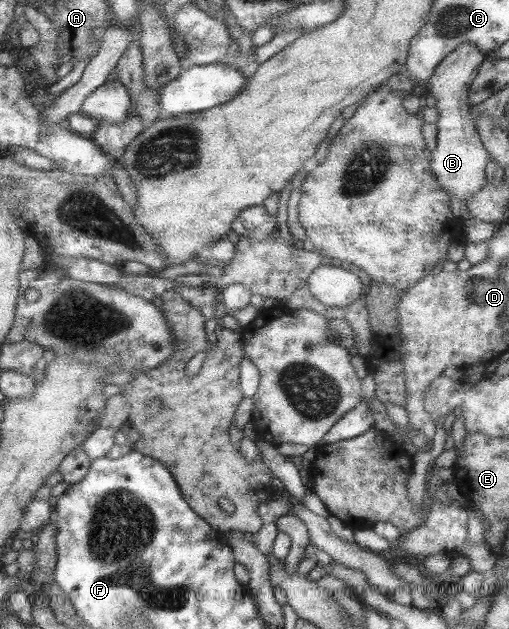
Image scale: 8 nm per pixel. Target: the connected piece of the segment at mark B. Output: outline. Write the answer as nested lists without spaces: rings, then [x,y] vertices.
[[[458,44],[439,62],[425,83],[428,95],[434,98],[433,108],[438,112],[437,121],[434,123],[437,129],[436,143],[430,154],[429,169],[447,195],[454,195],[464,204],[486,180],[484,167],[488,162],[487,152],[477,136],[475,124],[468,111],[472,106],[468,101],[469,85],[485,56],[486,54],[476,50],[472,44]]]

